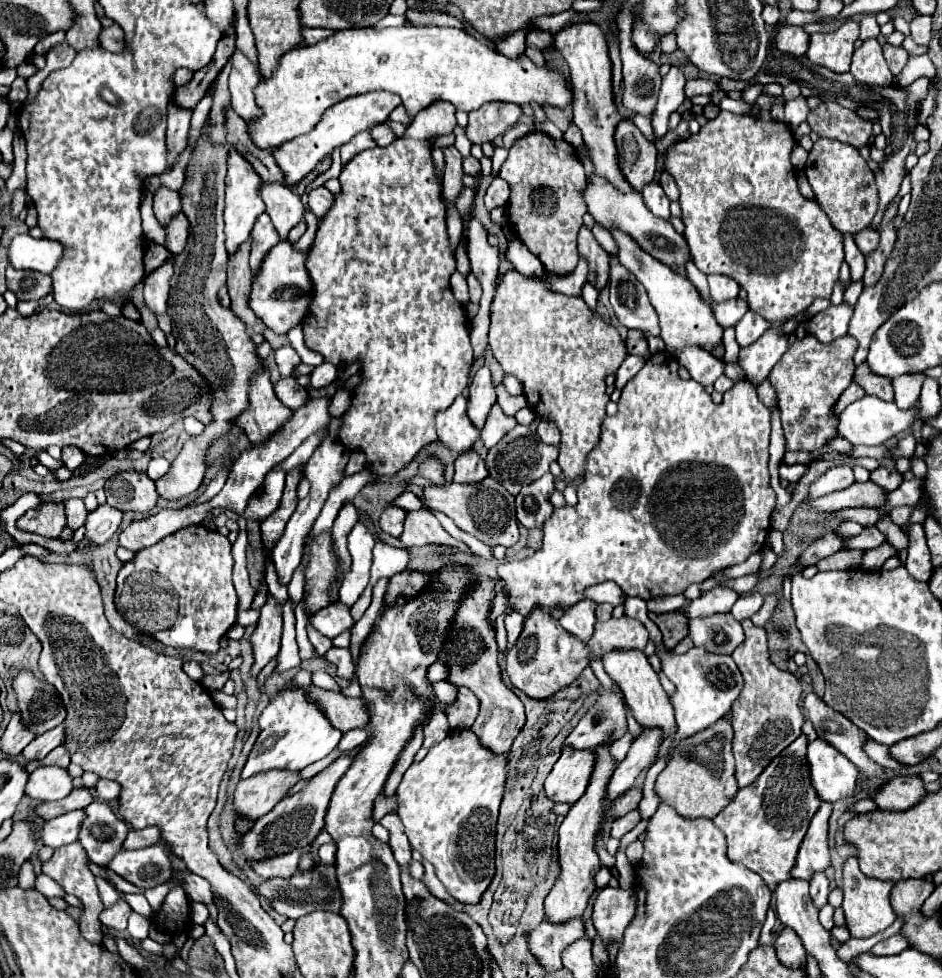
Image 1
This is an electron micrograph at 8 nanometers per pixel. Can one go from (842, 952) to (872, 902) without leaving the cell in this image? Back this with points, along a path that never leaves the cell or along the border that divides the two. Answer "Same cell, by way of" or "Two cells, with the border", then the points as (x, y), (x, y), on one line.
Two cells, with the border (851, 937), (859, 939), (869, 938), (890, 928), (891, 924), (898, 918)

